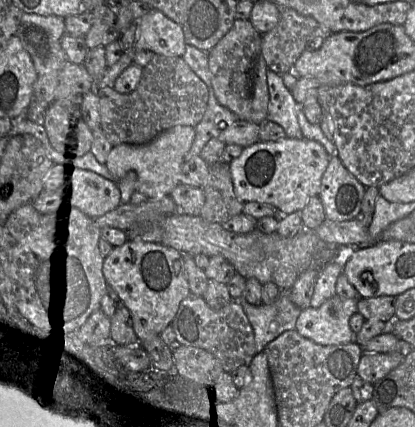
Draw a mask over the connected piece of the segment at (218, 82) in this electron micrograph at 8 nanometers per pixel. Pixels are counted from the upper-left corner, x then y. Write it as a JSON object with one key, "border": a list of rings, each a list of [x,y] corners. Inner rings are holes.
{"border":[[[236,19],[232,28],[207,52],[212,87],[219,104],[241,120],[260,125],[267,121],[269,106],[268,68],[261,54],[261,38],[262,34],[249,20]]]}

